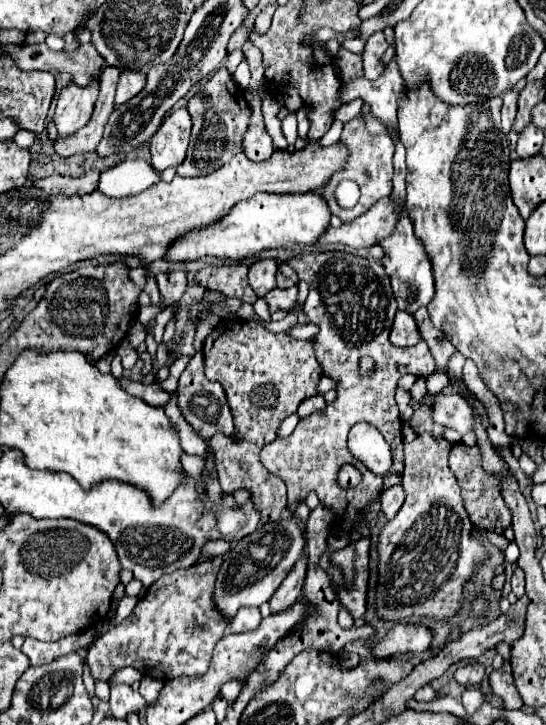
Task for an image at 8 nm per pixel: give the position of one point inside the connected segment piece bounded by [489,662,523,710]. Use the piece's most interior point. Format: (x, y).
(501, 681)

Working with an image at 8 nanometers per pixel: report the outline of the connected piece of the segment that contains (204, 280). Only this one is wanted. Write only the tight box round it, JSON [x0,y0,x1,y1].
[195,264,258,304]

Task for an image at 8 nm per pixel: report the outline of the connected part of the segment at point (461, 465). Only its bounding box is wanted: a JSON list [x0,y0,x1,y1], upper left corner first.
[449,444,499,530]

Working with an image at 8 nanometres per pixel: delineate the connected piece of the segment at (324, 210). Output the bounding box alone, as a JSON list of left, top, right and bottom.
[165,194,331,262]

